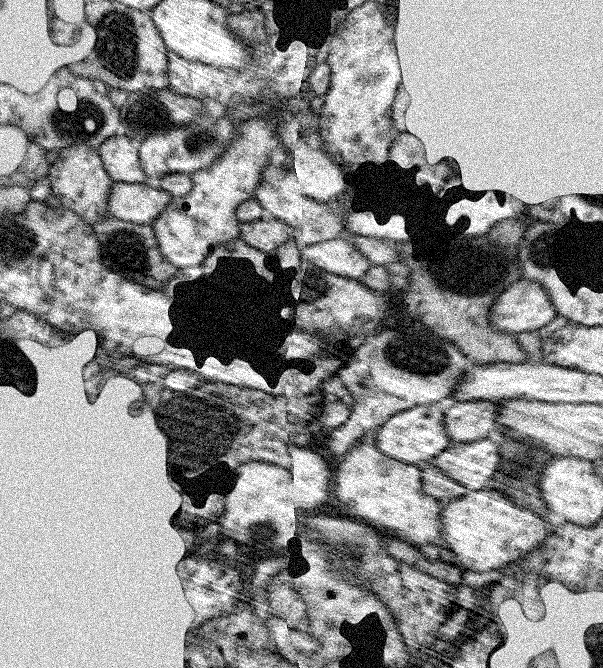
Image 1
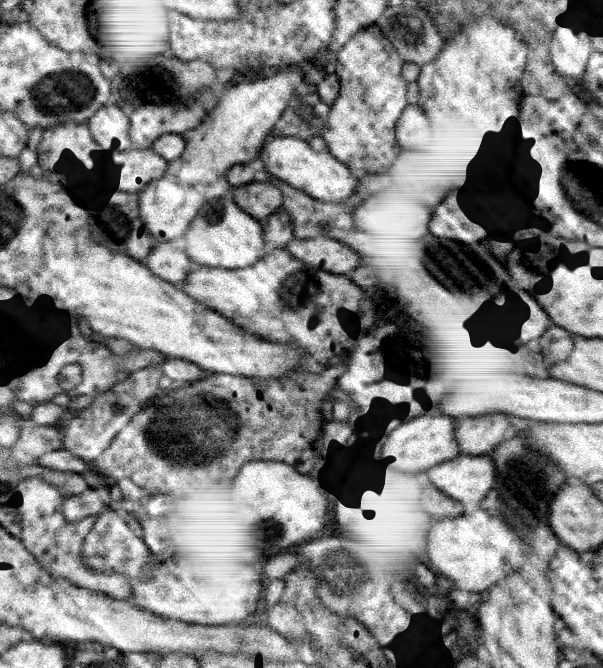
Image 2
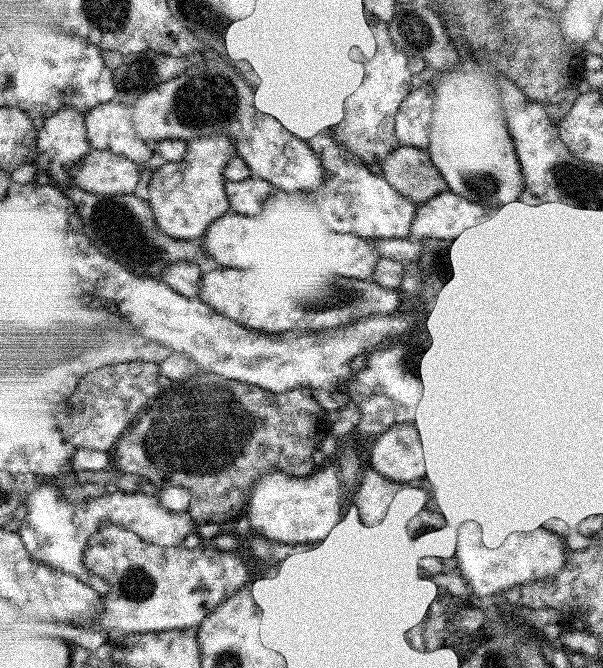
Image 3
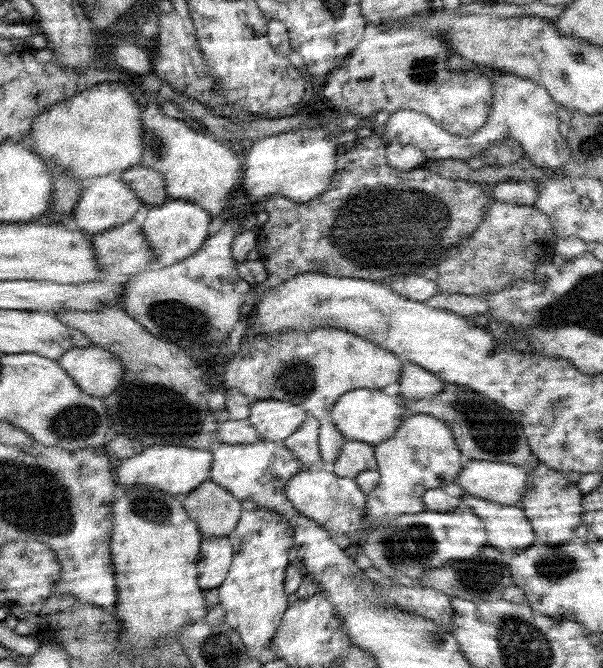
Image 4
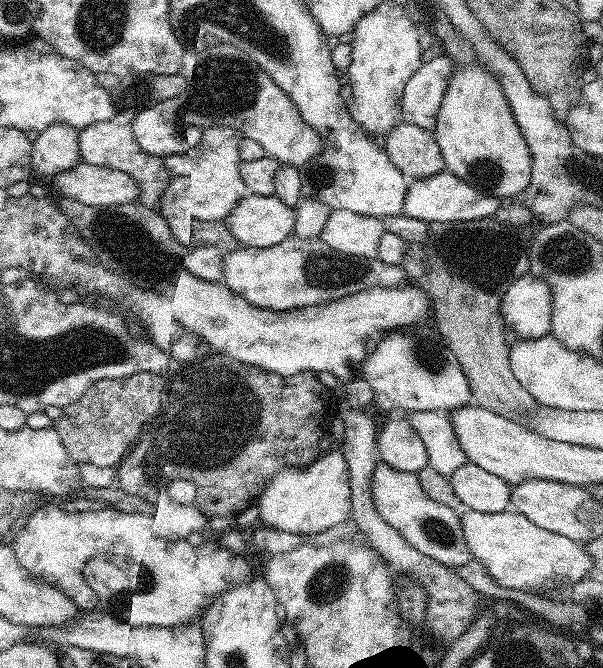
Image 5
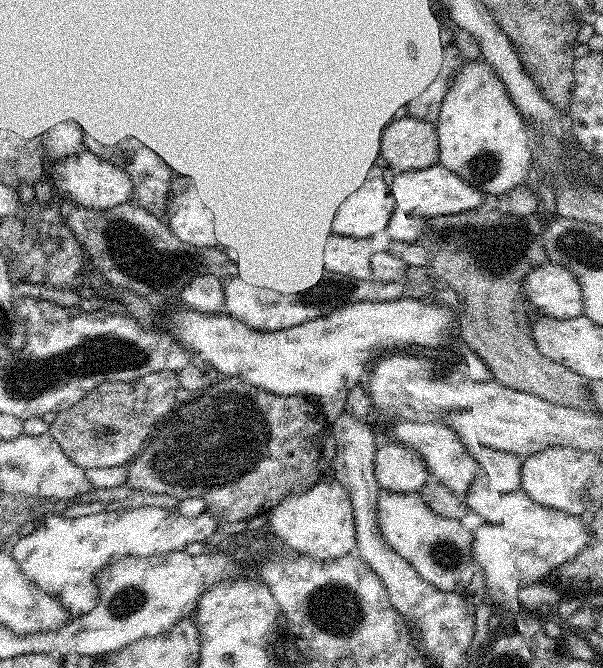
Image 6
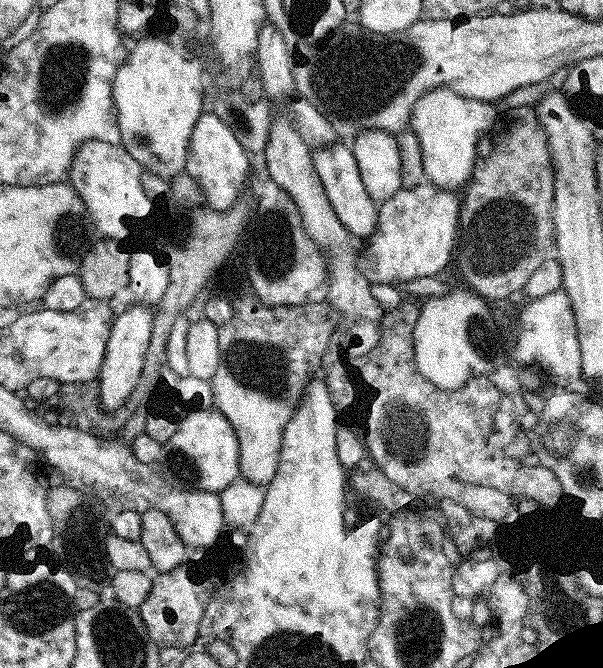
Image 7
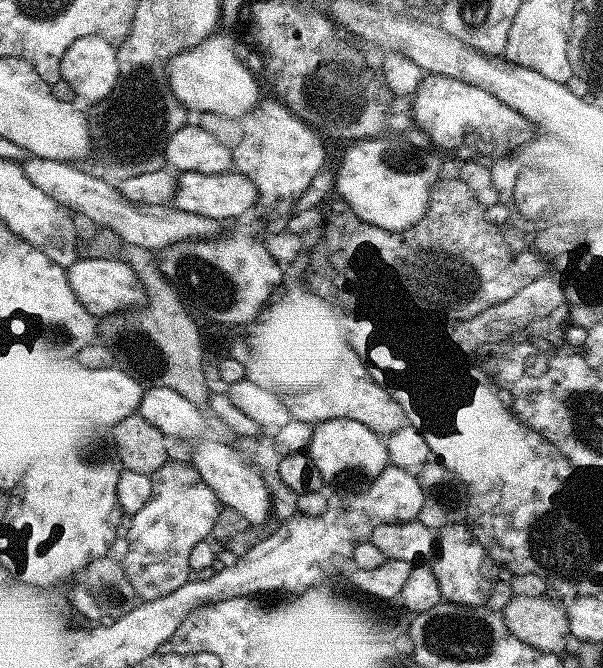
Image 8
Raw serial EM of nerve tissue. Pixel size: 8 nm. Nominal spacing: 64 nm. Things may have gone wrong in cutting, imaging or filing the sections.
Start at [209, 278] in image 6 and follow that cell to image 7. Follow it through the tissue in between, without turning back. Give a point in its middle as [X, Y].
[241, 502]

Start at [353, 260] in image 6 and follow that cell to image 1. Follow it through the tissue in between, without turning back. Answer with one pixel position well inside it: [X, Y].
[340, 257]

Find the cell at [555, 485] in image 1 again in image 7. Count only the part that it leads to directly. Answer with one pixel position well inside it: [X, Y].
[391, 3]

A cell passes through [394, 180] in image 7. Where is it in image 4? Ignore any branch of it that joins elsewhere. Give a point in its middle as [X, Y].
[104, 202]

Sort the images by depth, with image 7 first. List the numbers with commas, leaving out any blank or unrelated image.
7, 8, 2, 1, 4, 3, 5, 6

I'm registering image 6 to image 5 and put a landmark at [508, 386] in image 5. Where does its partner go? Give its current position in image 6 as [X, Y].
[537, 362]

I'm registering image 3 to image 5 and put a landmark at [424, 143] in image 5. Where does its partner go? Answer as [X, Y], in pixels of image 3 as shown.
[421, 164]

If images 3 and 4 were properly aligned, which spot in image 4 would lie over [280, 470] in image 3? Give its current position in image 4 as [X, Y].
[298, 197]

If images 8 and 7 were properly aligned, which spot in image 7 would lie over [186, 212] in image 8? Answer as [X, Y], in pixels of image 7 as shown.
[322, 183]

